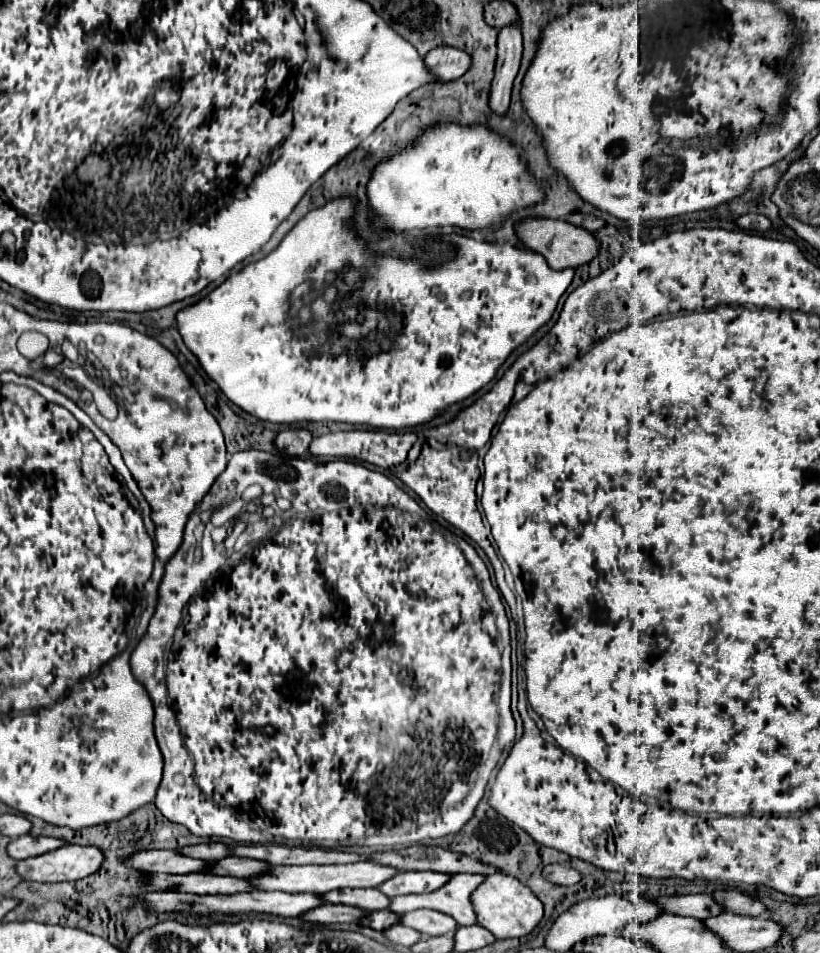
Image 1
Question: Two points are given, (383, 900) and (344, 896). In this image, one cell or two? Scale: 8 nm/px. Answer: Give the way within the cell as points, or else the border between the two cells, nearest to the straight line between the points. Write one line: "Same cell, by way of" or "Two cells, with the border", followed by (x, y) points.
Same cell, by way of (363, 898)

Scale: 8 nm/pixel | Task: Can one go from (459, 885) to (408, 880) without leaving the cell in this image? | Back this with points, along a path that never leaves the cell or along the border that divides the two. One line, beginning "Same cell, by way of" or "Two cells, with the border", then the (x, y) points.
Two cells, with the border (390, 898), (437, 891), (438, 888), (449, 883), (450, 874)

